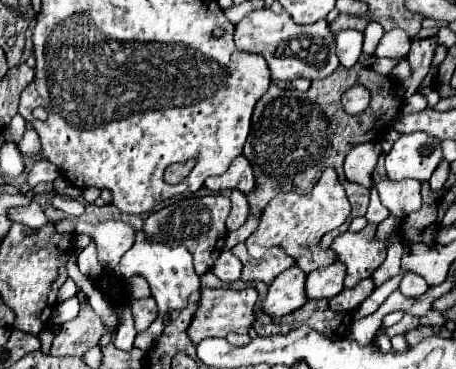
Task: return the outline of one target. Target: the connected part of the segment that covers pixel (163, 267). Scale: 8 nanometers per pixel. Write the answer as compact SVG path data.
M138 231L136 243L120 259L114 273L124 279L128 279L132 275L144 277L150 285L152 297L158 303L160 315L164 315L168 309L180 309L188 303L198 303L198 299L200 299L200 277L194 273L190 251L180 245L168 247L164 243L152 243L152 241L148 241L148 237L142 231Z

